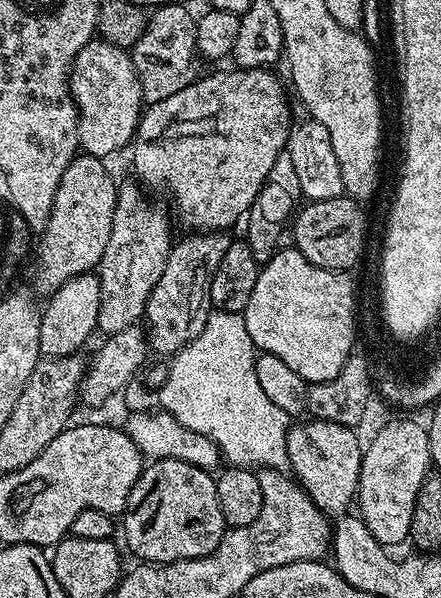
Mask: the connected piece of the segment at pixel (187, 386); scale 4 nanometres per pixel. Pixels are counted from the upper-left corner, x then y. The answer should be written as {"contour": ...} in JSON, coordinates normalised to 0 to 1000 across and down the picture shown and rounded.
{"contour":[[[481,520],[456,559],[385,597],[379,637],[351,669],[429,719],[465,726],[497,747],[517,778],[594,786],[653,781],[649,729],[655,697],[610,672],[578,624],[583,584],[546,522]]]}

